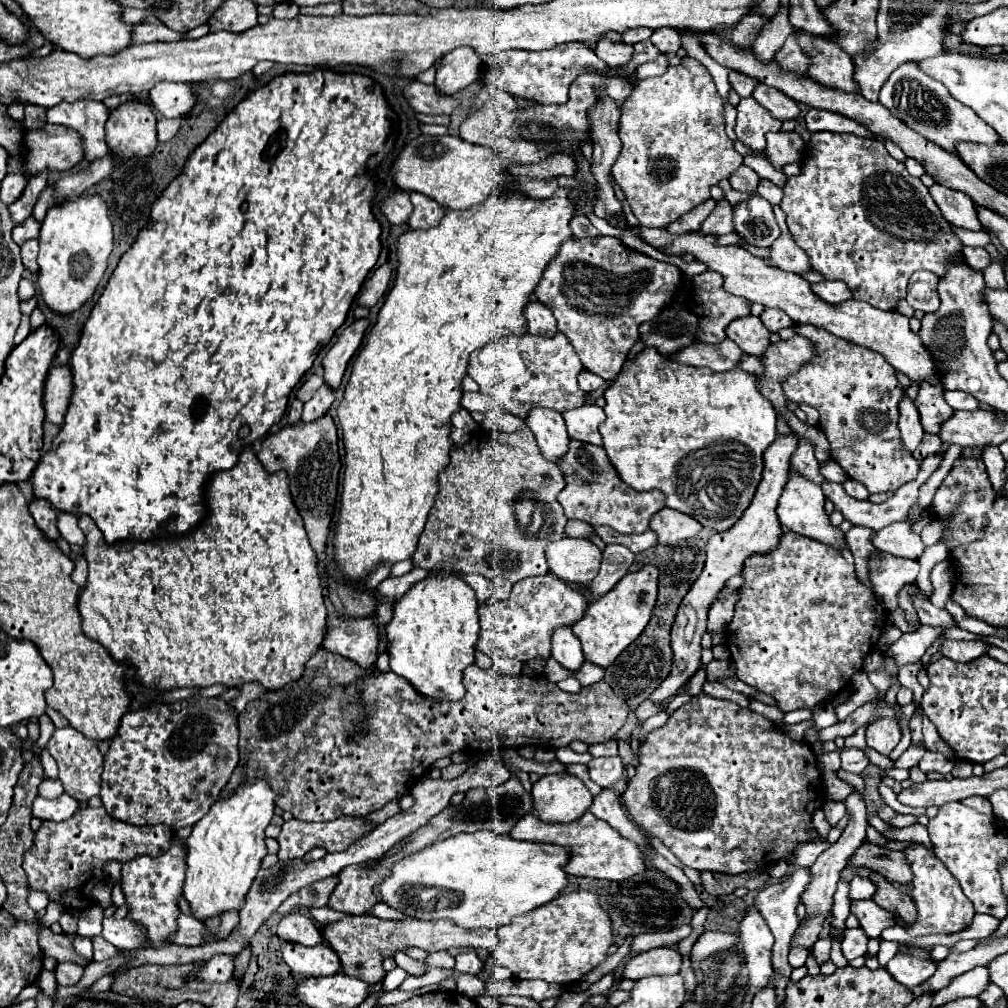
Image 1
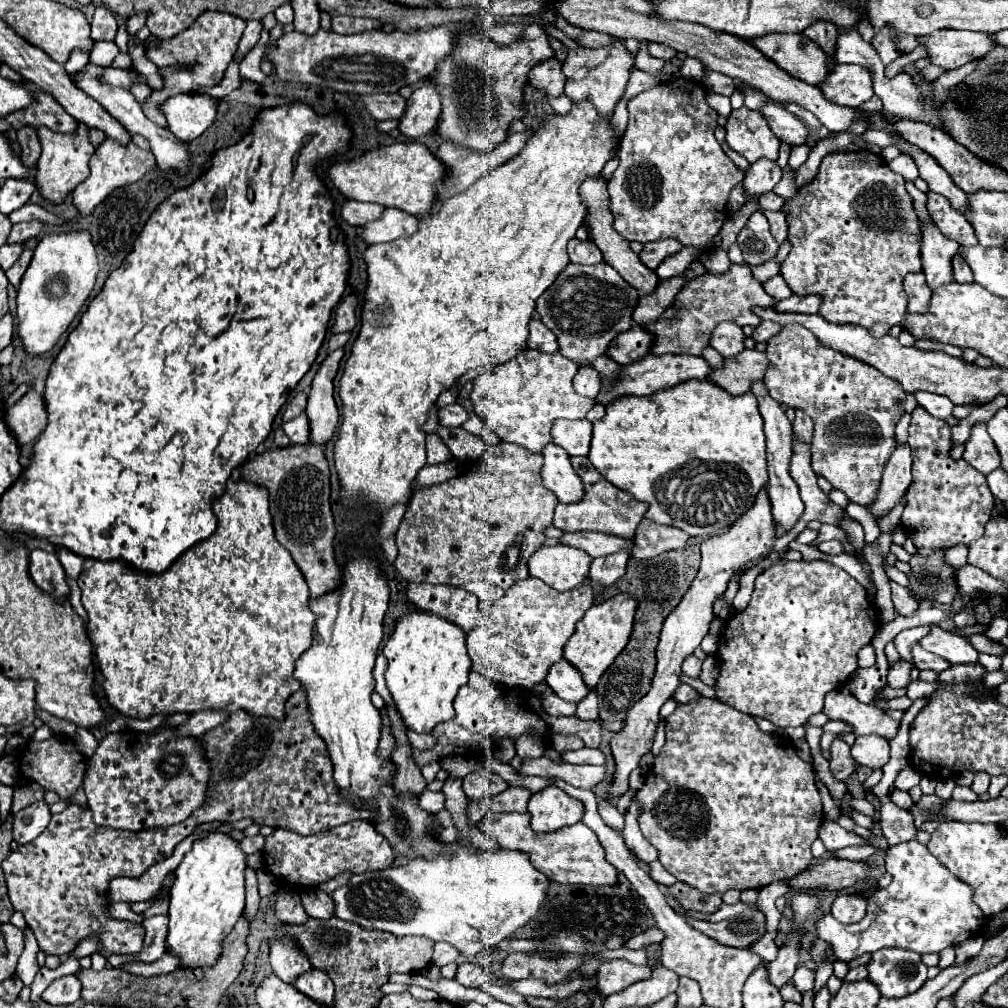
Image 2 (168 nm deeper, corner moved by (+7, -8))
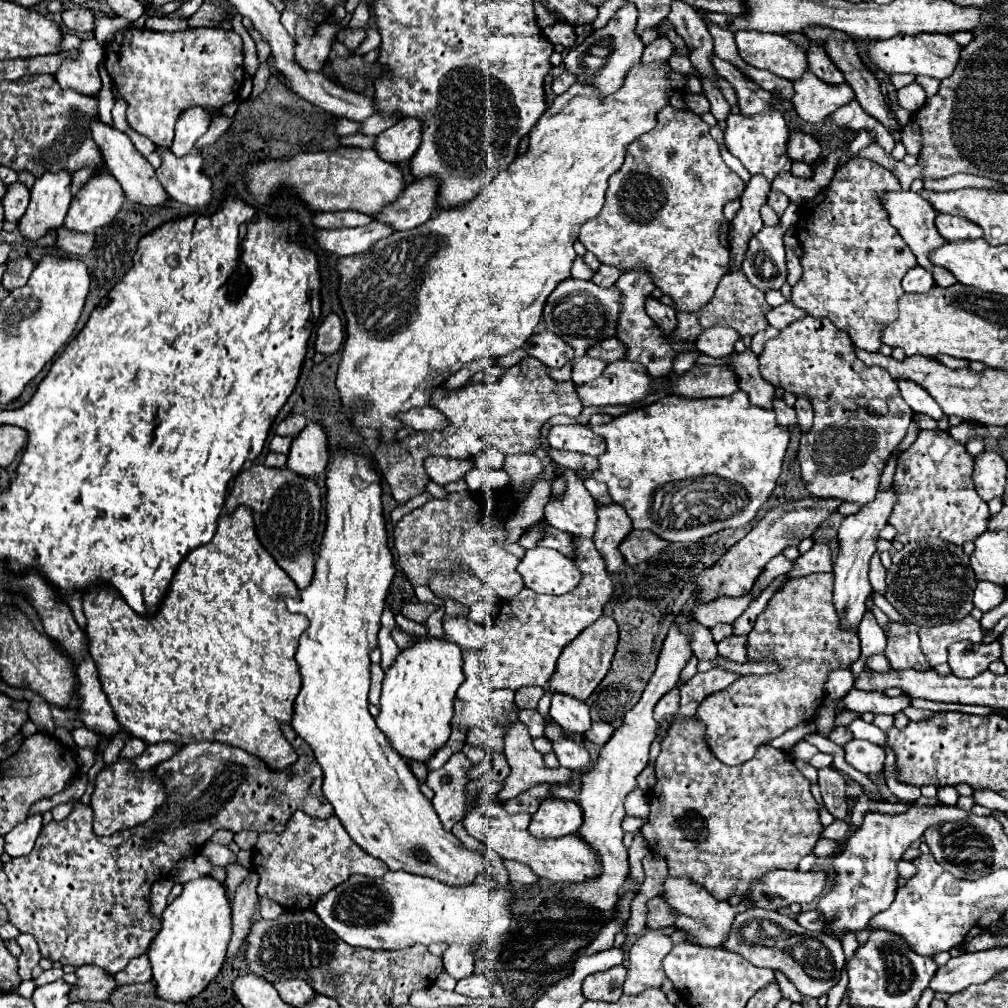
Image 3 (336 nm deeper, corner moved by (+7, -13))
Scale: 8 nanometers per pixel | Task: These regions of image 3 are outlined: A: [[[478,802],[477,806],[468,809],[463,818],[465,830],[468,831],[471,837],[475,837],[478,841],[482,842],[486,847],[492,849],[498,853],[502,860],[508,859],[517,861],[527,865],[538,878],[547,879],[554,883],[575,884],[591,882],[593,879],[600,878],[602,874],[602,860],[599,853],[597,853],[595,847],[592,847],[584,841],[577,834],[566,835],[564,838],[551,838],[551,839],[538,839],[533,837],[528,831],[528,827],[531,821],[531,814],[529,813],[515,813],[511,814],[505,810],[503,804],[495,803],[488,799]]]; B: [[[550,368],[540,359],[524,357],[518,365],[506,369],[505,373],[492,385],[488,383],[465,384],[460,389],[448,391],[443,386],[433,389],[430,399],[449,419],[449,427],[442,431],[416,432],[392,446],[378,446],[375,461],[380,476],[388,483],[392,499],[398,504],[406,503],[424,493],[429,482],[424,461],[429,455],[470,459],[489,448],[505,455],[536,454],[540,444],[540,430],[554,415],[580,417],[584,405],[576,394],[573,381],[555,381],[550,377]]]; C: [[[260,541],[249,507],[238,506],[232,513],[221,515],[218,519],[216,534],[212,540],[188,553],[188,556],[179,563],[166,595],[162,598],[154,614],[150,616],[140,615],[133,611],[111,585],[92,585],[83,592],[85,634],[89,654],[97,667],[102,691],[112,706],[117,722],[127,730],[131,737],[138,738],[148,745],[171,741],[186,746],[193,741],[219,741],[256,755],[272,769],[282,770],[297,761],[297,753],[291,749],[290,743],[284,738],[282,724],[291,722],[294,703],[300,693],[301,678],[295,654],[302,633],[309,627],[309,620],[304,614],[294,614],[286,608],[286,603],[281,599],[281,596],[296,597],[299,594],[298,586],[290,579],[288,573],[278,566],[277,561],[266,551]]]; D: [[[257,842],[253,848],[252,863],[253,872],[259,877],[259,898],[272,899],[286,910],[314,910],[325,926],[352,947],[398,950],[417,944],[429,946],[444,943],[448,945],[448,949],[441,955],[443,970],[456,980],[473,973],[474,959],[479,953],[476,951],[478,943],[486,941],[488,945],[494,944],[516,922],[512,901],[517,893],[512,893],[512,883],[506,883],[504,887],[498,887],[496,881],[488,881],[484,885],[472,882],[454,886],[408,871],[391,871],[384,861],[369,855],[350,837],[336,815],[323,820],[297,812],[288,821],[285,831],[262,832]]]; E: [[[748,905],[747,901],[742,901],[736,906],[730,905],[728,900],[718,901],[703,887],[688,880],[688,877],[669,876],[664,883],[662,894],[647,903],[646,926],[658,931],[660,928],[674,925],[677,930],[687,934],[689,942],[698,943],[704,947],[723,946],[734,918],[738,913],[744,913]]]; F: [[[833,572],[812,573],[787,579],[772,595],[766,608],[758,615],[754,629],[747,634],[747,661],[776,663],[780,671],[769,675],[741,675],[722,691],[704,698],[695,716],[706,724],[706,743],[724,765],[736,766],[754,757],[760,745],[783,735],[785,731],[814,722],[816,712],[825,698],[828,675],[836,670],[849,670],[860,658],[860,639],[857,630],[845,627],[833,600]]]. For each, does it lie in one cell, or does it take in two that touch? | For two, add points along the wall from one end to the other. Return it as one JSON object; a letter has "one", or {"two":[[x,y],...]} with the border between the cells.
{"A":"one","B":"one","C":"one","D":{"two":[[388,869],[381,876],[359,873],[350,875],[324,893],[312,909]]},"E":{"two":[[662,894],[677,914],[673,924]]},"F":"one"}

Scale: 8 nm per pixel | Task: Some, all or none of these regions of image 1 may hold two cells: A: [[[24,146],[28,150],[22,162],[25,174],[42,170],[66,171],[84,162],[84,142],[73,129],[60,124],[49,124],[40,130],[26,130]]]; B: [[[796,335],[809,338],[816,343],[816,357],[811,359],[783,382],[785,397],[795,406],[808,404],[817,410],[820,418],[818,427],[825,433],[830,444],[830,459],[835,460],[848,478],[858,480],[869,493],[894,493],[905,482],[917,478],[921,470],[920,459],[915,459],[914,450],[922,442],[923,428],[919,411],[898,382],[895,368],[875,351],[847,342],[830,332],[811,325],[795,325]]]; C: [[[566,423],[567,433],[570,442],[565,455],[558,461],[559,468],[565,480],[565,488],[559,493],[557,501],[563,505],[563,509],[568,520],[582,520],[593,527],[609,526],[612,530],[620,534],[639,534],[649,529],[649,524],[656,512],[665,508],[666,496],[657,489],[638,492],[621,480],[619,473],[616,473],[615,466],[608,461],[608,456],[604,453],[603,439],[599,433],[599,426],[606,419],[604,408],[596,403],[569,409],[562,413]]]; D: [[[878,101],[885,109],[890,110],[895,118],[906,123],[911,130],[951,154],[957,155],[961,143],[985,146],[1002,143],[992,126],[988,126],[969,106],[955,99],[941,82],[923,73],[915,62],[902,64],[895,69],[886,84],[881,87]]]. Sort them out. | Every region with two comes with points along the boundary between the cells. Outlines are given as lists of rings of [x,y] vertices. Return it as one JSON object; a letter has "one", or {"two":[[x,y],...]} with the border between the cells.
{"A":"one","B":{"two":[[904,392],[898,401],[899,417],[897,426],[903,447],[913,453]]},"C":{"two":[[570,439],[578,439],[601,447]]},"D":"one"}

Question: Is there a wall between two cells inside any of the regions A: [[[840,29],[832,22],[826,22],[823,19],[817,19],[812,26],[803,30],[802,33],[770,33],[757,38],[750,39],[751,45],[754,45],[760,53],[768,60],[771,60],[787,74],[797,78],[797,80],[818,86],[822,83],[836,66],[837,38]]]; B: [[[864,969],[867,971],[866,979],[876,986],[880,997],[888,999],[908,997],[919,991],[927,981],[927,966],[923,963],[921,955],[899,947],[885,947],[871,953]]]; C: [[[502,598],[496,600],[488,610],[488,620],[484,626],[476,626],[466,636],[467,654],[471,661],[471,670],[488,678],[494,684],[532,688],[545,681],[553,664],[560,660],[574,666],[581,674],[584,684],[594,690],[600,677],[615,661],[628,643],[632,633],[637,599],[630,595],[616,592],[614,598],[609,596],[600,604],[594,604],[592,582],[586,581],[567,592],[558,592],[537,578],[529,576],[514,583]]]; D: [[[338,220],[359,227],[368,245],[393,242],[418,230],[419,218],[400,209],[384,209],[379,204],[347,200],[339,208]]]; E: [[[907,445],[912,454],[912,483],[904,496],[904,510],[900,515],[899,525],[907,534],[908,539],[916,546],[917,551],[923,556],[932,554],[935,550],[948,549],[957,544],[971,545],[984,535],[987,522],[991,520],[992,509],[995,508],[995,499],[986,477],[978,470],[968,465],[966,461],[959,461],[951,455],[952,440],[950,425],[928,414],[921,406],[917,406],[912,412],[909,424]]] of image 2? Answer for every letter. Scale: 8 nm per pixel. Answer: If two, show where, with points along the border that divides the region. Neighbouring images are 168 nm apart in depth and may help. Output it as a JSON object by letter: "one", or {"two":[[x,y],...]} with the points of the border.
{"A":{"two":[[800,33],[809,37],[826,54],[827,66],[830,69]]},"B":"one","C":{"two":[[593,602],[576,623],[574,631],[563,646],[561,656],[563,659]]},"D":{"two":[[384,209],[374,220],[358,226]]},"E":"one"}

